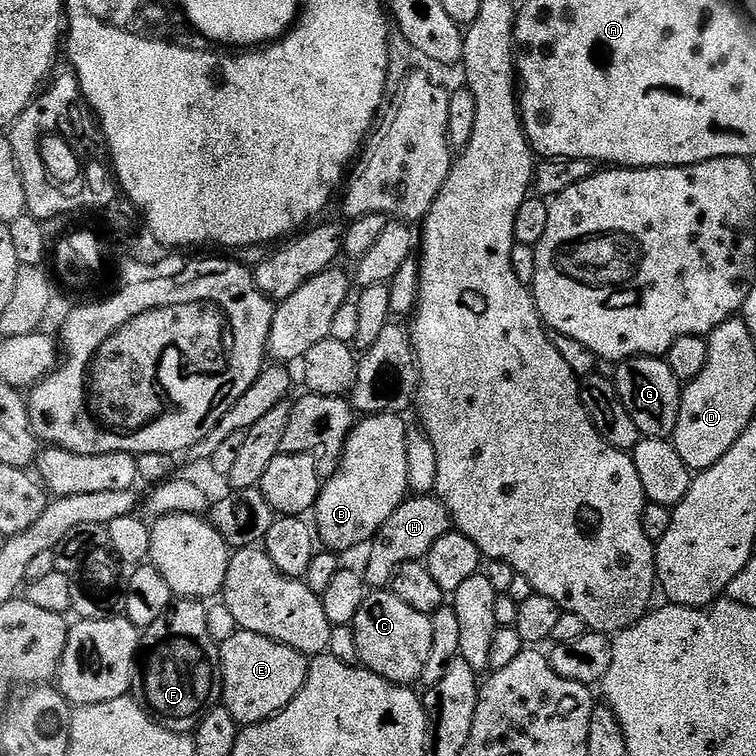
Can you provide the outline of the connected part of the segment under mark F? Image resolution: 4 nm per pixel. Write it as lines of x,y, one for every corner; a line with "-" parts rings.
177,599
165,616
143,629
138,692
139,688
147,711
171,732
195,733
202,718
221,703
220,649
206,631
206,607
201,601

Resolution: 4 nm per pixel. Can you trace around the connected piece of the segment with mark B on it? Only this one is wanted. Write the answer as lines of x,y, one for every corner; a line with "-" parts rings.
368,414
364,420
355,425
348,434
344,450
340,453
336,473
323,481
320,497
316,500
314,509
314,528
318,540
325,549
337,554
345,554
359,544
367,545
375,536
377,530
398,510
398,506
409,495
408,479
406,478
406,434
408,428
399,415

